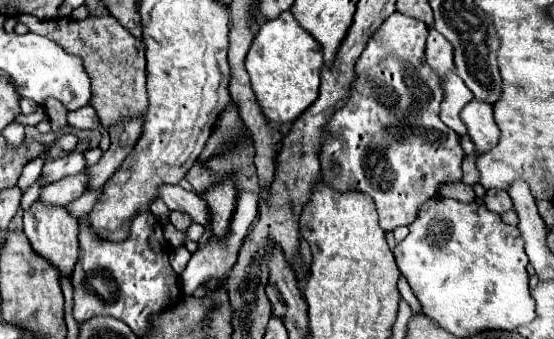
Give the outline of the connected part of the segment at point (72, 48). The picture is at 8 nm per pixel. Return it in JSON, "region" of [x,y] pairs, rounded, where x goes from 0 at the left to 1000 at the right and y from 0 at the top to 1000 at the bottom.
{"region":[[[34,47],[38,65],[52,77],[56,94],[74,100],[103,130],[121,159],[143,165],[150,177],[150,201],[164,230],[164,295],[161,307],[171,319],[179,360],[186,378],[215,366],[229,348],[255,342],[265,324],[265,212],[262,212],[262,136],[240,100],[233,100],[204,47],[190,53],[96,53],[96,59],[67,59],[63,47]]]}

